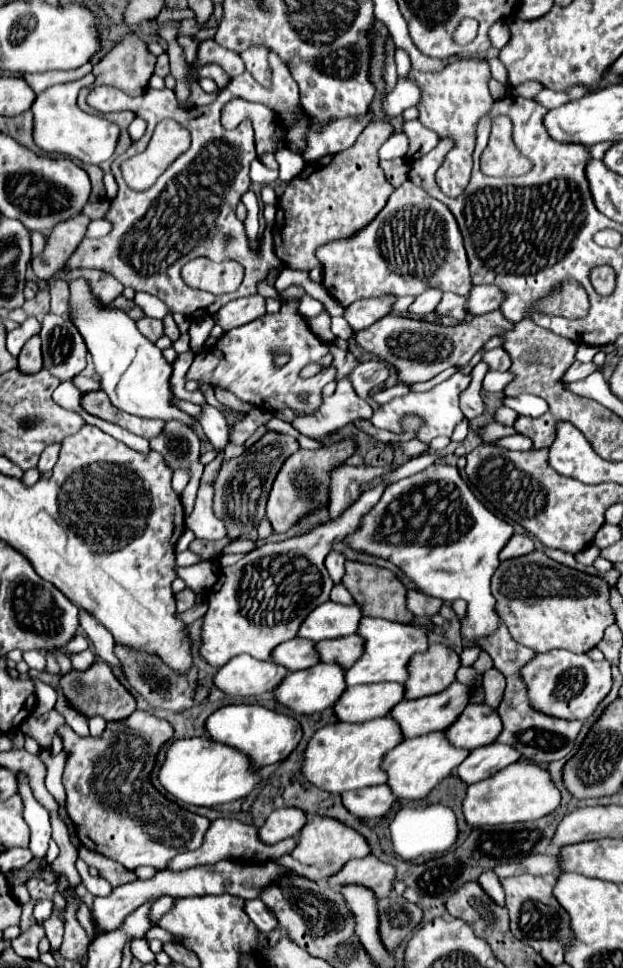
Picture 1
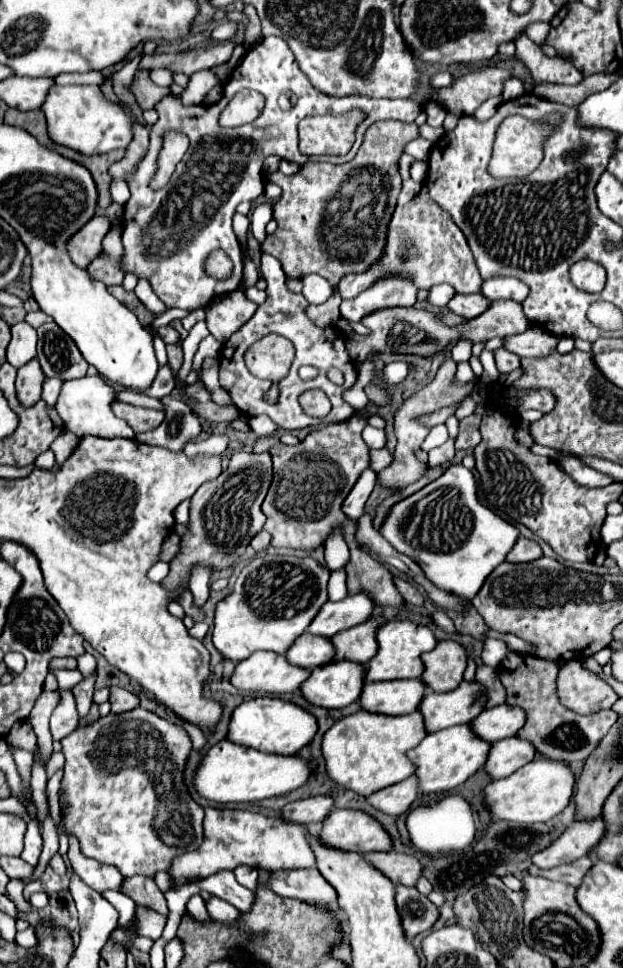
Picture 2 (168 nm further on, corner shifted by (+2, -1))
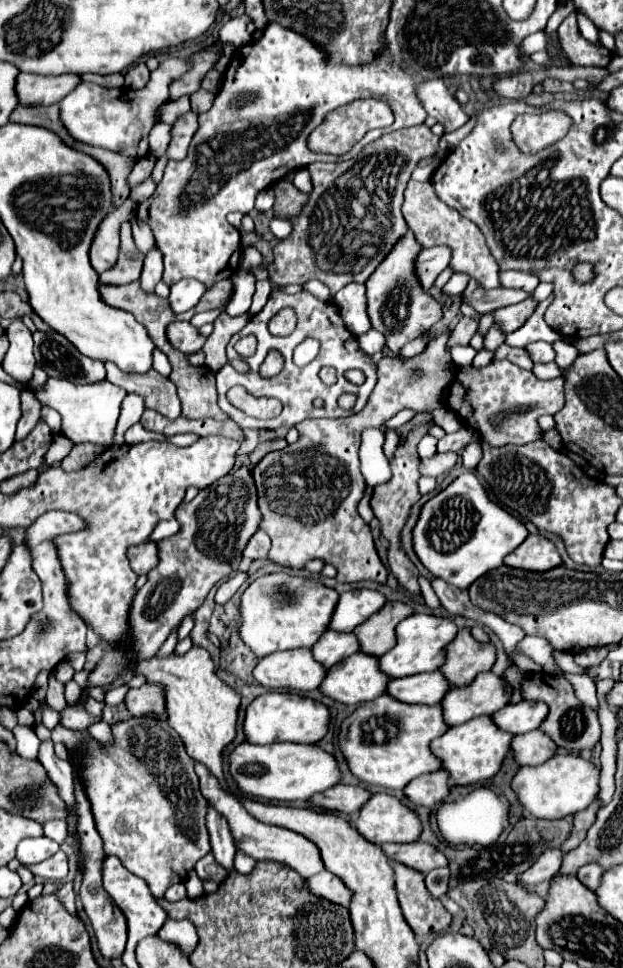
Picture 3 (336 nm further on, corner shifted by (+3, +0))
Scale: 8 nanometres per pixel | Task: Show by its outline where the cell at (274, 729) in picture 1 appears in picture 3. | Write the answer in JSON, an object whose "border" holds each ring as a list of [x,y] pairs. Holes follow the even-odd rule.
{"border":[[[269,691],[253,699],[245,711],[243,731],[245,739],[255,745],[267,745],[267,743],[317,743],[327,733],[329,723],[329,711],[323,703],[295,695],[295,693],[281,693],[281,691]]]}

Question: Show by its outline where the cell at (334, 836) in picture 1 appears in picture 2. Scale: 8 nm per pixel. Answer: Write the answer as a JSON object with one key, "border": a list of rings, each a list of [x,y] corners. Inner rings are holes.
{"border":[[[332,810],[324,820],[320,838],[328,846],[354,852],[392,850],[392,838],[386,828],[362,810]]]}

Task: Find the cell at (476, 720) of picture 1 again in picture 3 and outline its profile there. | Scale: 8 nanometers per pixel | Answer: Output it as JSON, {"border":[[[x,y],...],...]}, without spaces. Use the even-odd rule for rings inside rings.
{"border":[[[519,701],[515,705],[505,705],[493,717],[493,723],[511,735],[521,735],[537,729],[547,715],[547,705],[537,701]]]}

